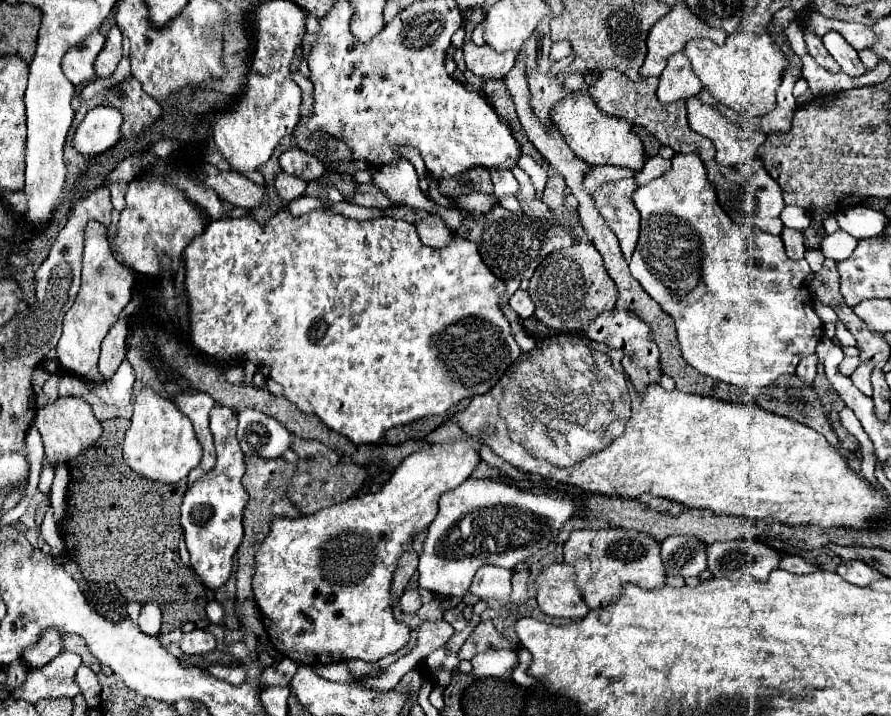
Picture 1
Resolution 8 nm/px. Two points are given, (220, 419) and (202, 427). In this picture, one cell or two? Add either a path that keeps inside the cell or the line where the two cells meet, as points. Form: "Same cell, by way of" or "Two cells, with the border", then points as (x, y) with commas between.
Two cells, with the border (188, 485), (193, 484), (193, 482), (208, 474), (215, 467), (216, 450), (213, 435), (209, 428), (209, 418), (210, 411), (217, 404)

